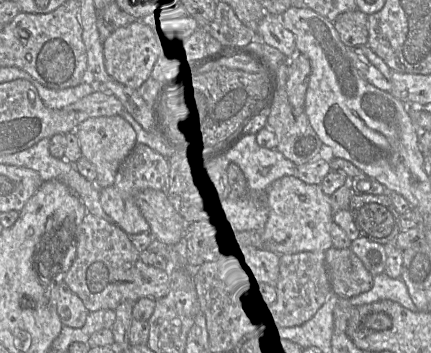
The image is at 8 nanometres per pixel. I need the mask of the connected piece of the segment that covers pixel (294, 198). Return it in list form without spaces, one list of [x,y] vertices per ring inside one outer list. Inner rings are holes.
[[[284,176],[270,184],[266,190],[266,197],[268,219],[261,236],[261,249],[283,255],[299,252],[326,252],[333,246],[331,238],[333,211],[330,196],[322,191],[320,185],[307,184],[295,176]]]

